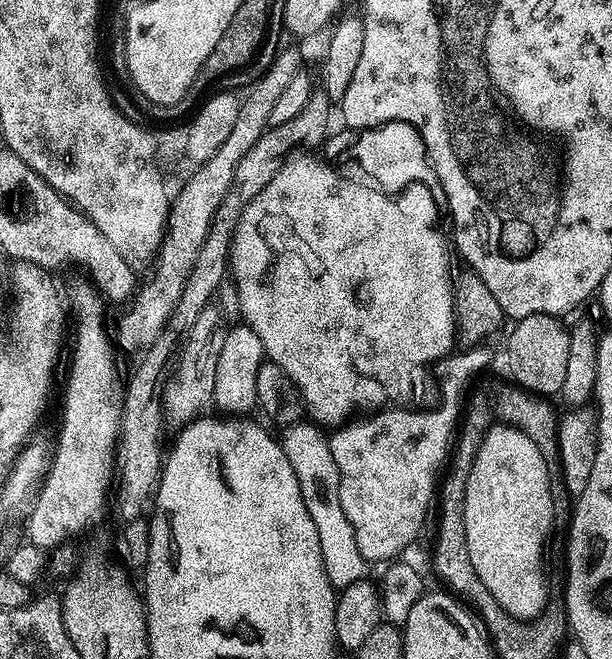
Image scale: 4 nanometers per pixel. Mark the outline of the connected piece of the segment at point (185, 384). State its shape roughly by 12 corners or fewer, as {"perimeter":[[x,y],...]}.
{"perimeter":[[198,314],[162,388],[165,425],[191,424],[212,404],[225,329]]}

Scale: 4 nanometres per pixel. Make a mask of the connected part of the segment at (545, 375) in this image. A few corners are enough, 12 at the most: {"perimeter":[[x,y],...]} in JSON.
{"perimeter":[[554,316],[515,321],[508,368],[521,389],[555,397],[569,329]]}

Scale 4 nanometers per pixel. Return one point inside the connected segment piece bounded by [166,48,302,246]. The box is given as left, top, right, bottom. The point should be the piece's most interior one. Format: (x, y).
(190, 214)

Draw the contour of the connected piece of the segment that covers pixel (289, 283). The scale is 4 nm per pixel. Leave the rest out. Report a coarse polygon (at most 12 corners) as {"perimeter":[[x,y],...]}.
{"perimeter":[[292,154],[244,207],[243,323],[309,421],[420,406],[449,241]]}

